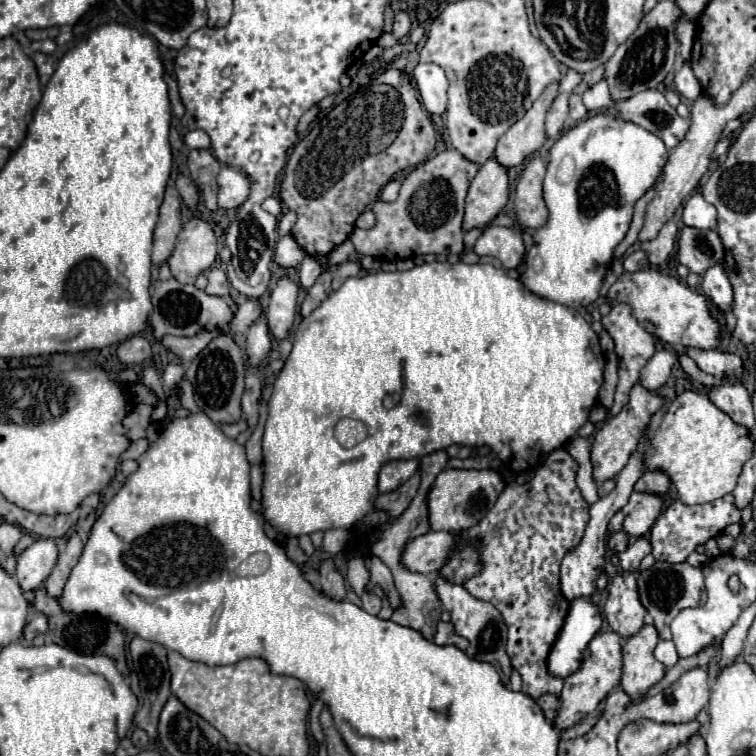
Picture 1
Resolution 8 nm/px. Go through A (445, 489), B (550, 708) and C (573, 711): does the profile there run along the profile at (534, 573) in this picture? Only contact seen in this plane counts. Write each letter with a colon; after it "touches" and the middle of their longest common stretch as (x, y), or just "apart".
A: touches (489, 509)
B: touches (548, 693)
C: touches (562, 687)

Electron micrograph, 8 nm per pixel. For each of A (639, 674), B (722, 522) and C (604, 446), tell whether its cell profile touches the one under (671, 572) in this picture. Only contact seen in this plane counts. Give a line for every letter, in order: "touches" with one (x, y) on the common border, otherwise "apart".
A: touches (655, 628)
B: touches (670, 563)
C: apart

